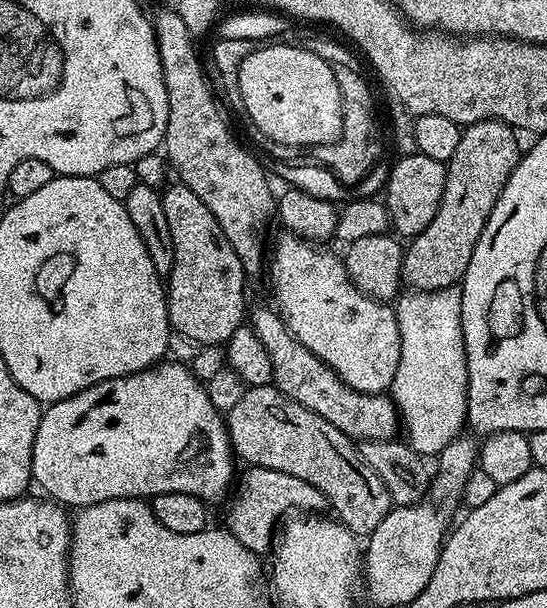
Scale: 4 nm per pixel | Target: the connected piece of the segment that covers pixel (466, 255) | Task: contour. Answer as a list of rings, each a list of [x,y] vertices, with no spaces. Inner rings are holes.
[[[485,119],[462,127],[460,145],[456,145],[456,153],[452,153],[450,162],[446,164],[446,184],[444,197],[440,197],[440,209],[436,209],[436,217],[432,217],[428,229],[413,236],[409,240],[410,247],[408,243],[402,252],[402,282],[407,288],[435,291],[461,284],[468,261],[472,261],[472,249],[476,249],[476,241],[480,241],[480,233],[484,233],[484,225],[488,225],[488,217],[492,217],[492,209],[518,164],[520,150],[517,137],[515,128],[501,119]]]

